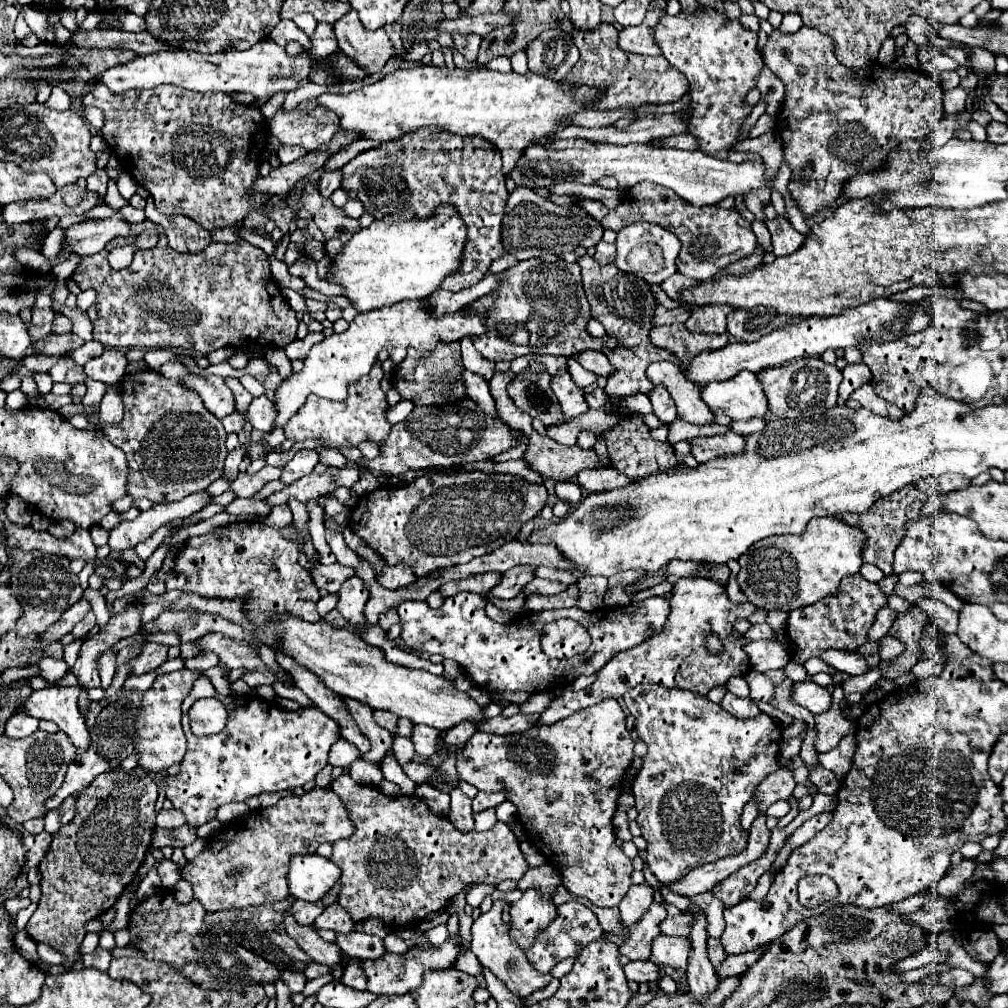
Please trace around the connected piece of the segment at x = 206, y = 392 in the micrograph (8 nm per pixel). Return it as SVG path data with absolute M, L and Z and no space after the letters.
M185 375L183 377L183 385L187 389L193 389L199 393L199 397L203 399L205 407L217 417L223 419L227 415L231 415L235 411L235 399L231 389L225 385L223 377L201 377L201 375Z

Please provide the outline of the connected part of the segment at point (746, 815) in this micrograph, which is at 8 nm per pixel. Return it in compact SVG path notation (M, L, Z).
M751 797L751 801L745 805L743 815L741 815L741 827L743 827L743 831L745 831L745 833L749 831L751 823L755 821L755 817L757 817L757 815L759 815L759 813L757 813L757 801L755 801L755 797Z

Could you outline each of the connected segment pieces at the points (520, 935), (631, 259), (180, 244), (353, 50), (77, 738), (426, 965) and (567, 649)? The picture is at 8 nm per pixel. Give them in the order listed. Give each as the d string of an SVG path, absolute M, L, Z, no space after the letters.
M539 889L523 891L523 897L511 905L511 923L509 933L521 945L529 949L537 933L543 931L557 915L557 907L551 899L543 897Z
M637 221L617 233L617 261L615 265L623 273L633 273L639 275L639 279L651 283L651 285L661 285L669 275L677 271L677 255L681 249L681 241L667 231L665 227L657 223L647 223L647 221Z
M149 196L146 199L145 213L147 219L151 219L155 225L161 225L169 237L169 245L180 253L198 253L211 242L209 231L203 231L197 223L187 221L185 217L167 217L163 213L157 213L153 201Z
M349 11L335 23L335 37L339 49L369 73L379 73L395 55L389 35L383 31L367 31L355 11Z
M79 685L65 687L65 689L43 689L35 691L27 701L23 713L37 717L37 719L49 719L59 725L59 729L71 739L71 743L77 749L89 749L91 737L85 727L83 715L77 709L79 699Z
M447 937L447 941L439 947L435 945L413 945L407 953L385 953L383 957L375 961L363 961L363 969L367 973L369 985L367 991L375 995L405 995L411 993L411 989L417 989L423 981L423 973L427 969L449 969L455 959L459 957L463 947L463 941L453 941Z
M559 619L543 627L543 653L549 653L549 657L573 657L585 653L589 645L591 637L577 621Z

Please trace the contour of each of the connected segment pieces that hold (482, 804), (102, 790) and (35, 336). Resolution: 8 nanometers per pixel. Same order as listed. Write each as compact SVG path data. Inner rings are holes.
M479 791L475 795L475 799L473 799L473 813L479 813L479 811L491 809L491 807L497 807L505 799L507 799L505 793L485 793L485 791Z
M113 769L111 773L99 775L77 799L77 815L71 823L63 825L51 841L49 851L39 863L41 873L41 901L31 921L27 923L27 933L37 941L45 943L59 953L65 955L63 967L71 967L77 961L79 945L85 937L85 923L109 911L125 887L135 879L139 865L145 859L145 853L151 845L151 837L155 831L155 801L157 801L157 785L153 779L141 769L133 771Z
M30 323L27 328L27 331L29 336L31 337L31 340L35 341L44 338L44 336L50 333L51 325L52 325L51 323L48 323L42 326L36 326Z

